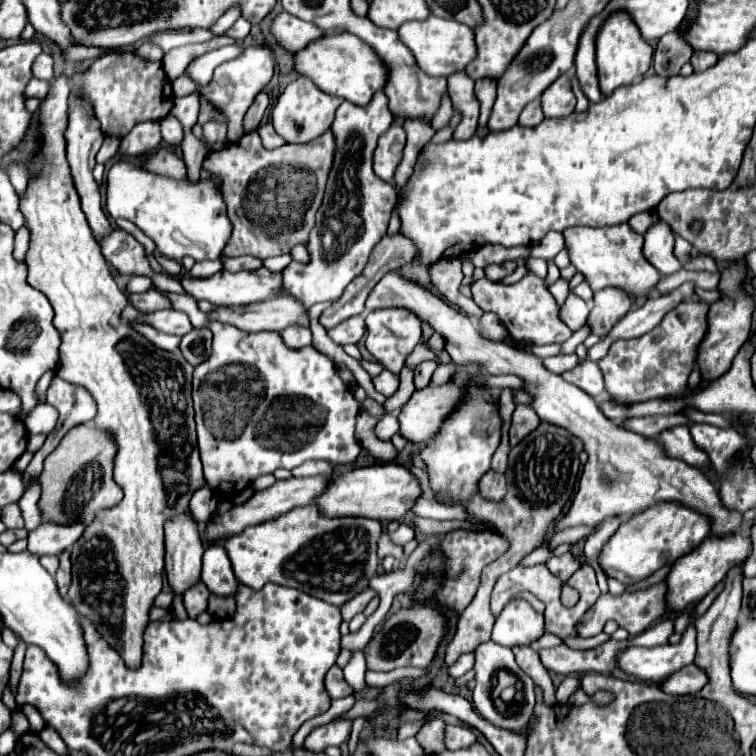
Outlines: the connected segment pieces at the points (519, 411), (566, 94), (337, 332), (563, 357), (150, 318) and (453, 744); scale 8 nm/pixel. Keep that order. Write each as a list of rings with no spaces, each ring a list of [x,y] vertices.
[[[516,404],[514,416],[512,416],[512,426],[510,426],[510,446],[514,448],[522,438],[526,438],[526,434],[530,434],[532,430],[536,430],[540,426],[540,418],[538,414],[534,414],[532,406],[520,406]]]
[[[562,74],[558,82],[552,82],[540,96],[542,112],[546,118],[560,118],[574,112],[576,98],[572,92],[572,78],[570,74]]]
[[[352,316],[344,322],[340,322],[336,328],[330,328],[330,338],[344,346],[344,344],[356,344],[366,332],[366,324],[364,324],[364,316]]]
[[[558,354],[558,356],[550,356],[542,360],[546,364],[546,370],[550,370],[552,374],[564,374],[568,370],[572,370],[574,366],[578,366],[580,358],[576,354]]]
[[[172,308],[142,314],[142,316],[134,318],[134,322],[154,326],[156,330],[162,330],[164,334],[174,334],[174,336],[184,336],[184,334],[188,334],[192,330],[192,324],[186,318],[186,314],[182,314],[178,310],[172,310]]]
[[[446,724],[444,730],[444,744],[448,750],[460,750],[460,748],[468,748],[476,742],[476,736],[472,734],[472,730],[468,726],[454,726],[454,724]]]

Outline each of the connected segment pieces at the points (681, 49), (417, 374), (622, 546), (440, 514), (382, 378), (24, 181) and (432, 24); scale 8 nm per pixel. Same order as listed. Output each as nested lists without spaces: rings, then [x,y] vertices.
[[[676,32],[660,38],[654,50],[654,70],[658,76],[676,76],[680,68],[690,60],[692,48]]]
[[[426,360],[426,362],[422,362],[422,364],[418,364],[414,368],[414,384],[416,384],[416,388],[424,388],[424,386],[430,384],[430,376],[436,370],[436,366],[438,364],[434,360]]]
[[[674,502],[656,504],[642,514],[622,520],[618,530],[604,544],[598,556],[598,564],[606,578],[616,578],[618,582],[630,586],[648,578],[662,566],[674,564],[682,554],[694,550],[708,536],[708,532],[710,522],[706,516],[700,516],[686,506],[676,506]]]
[[[422,496],[414,502],[414,514],[432,520],[466,520],[466,510],[462,506],[442,506],[436,500],[426,500]]]
[[[382,370],[378,376],[372,378],[372,382],[374,382],[376,392],[380,392],[380,394],[384,394],[384,396],[388,398],[388,396],[392,396],[392,394],[398,390],[400,378],[394,376],[394,374],[390,374],[388,370]]]
[[[10,162],[8,168],[6,168],[6,172],[8,172],[8,178],[10,178],[14,190],[18,194],[24,194],[26,186],[28,186],[28,172],[24,170],[24,166],[18,164],[18,162]]]
[[[430,16],[420,22],[406,22],[398,28],[398,36],[402,38],[402,44],[406,44],[406,48],[414,54],[418,68],[428,76],[450,76],[458,70],[464,70],[466,64],[476,56],[474,32],[460,22],[446,18]]]

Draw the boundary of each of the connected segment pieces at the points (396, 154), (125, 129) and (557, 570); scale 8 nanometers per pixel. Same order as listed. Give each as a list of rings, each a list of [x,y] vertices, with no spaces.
[[[392,124],[392,128],[378,140],[378,146],[374,150],[374,172],[382,180],[386,182],[392,180],[394,170],[400,164],[404,144],[406,144],[406,132],[400,124]]]
[[[134,50],[120,54],[104,54],[96,58],[88,70],[72,76],[70,96],[88,100],[94,116],[106,136],[126,136],[140,122],[158,122],[172,108],[172,86],[160,62],[140,58]]]
[[[568,552],[568,554],[562,554],[562,556],[552,556],[546,562],[546,566],[554,576],[558,576],[565,583],[580,568],[580,562]]]

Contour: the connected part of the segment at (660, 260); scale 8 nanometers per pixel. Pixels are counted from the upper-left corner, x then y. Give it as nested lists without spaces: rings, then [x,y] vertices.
[[[662,220],[656,222],[646,232],[644,254],[646,254],[646,260],[650,260],[652,266],[660,274],[674,274],[674,272],[678,272],[682,268],[680,260],[674,256],[674,236],[672,236],[672,230]]]

